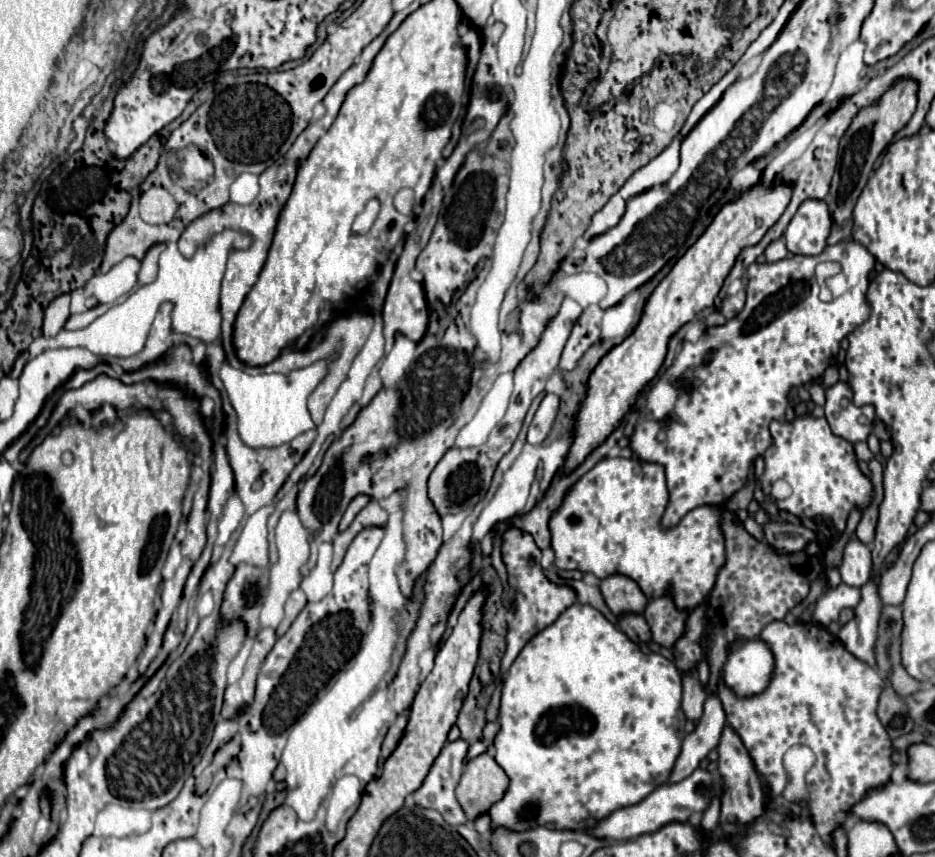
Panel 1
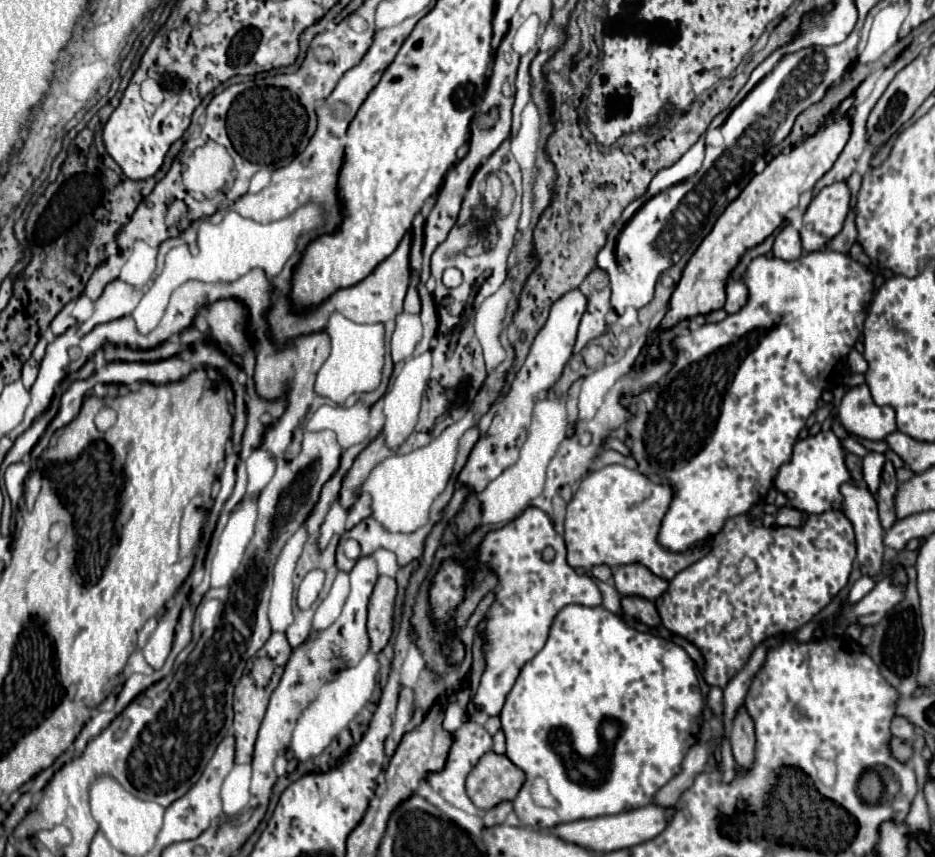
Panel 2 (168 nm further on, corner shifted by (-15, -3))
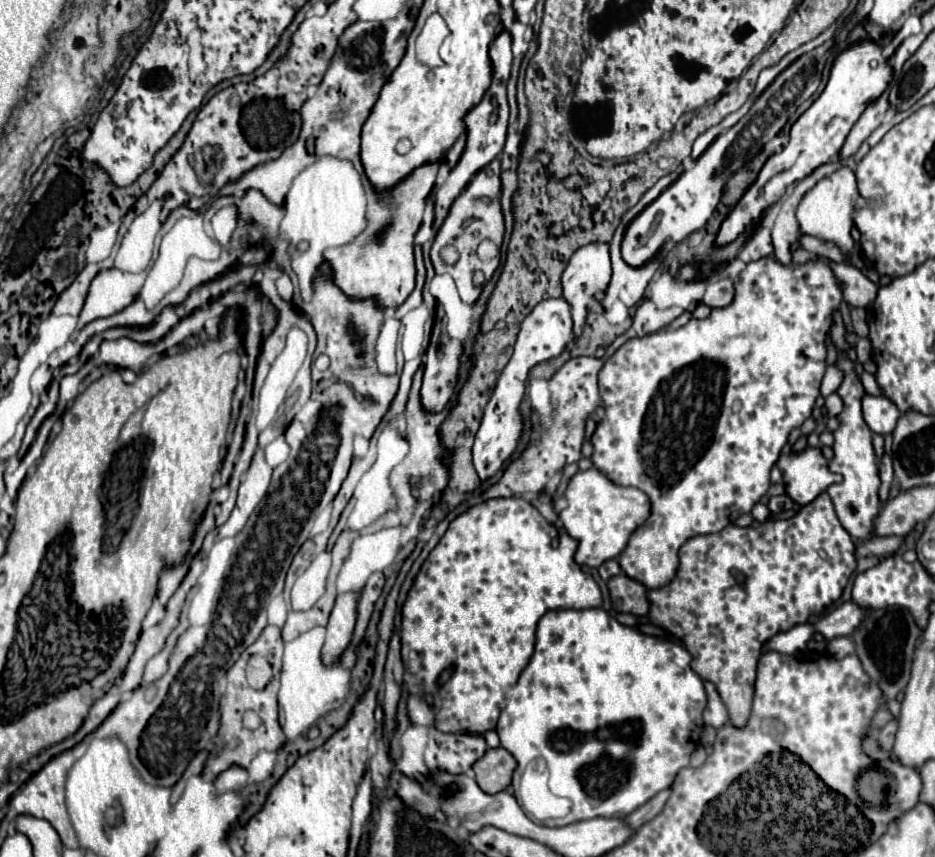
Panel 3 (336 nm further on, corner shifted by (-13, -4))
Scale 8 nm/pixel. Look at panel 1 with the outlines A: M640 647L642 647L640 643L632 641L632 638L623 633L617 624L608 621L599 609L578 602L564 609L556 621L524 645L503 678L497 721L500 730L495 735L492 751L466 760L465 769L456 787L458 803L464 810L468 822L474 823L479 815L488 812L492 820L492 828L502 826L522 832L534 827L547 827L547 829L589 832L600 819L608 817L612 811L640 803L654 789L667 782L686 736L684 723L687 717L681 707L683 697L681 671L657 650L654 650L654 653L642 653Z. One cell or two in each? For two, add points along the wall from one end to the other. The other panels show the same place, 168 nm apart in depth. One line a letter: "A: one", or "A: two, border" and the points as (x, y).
A: two, border (492, 751), (493, 759), (508, 778), (508, 784), (499, 799), (486, 811)

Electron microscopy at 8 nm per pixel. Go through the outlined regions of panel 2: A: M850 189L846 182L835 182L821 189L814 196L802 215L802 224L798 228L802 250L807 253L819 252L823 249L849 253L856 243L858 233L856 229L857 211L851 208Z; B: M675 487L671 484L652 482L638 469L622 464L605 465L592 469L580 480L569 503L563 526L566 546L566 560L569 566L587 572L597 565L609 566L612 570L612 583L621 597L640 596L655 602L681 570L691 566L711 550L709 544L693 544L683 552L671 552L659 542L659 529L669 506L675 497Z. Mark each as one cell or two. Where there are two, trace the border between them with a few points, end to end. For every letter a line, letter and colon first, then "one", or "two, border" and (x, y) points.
A: two, border (850, 209), (845, 216), (841, 229), (826, 244), (826, 248)
B: two, border (612, 569), (618, 565), (640, 563), (667, 581)

